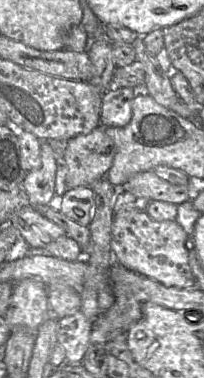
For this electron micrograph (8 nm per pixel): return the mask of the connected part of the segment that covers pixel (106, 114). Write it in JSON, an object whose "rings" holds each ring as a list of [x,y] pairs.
{"rings":[[[110,86],[102,96],[100,125],[103,127],[125,126],[131,119],[132,102],[137,90],[129,87]]]}

